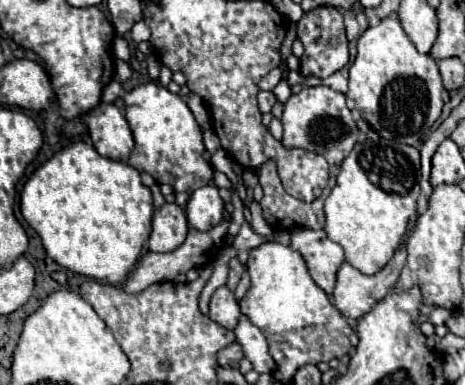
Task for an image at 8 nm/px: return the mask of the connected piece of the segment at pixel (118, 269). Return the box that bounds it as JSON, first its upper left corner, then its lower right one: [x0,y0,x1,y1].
[20,142,154,284]

